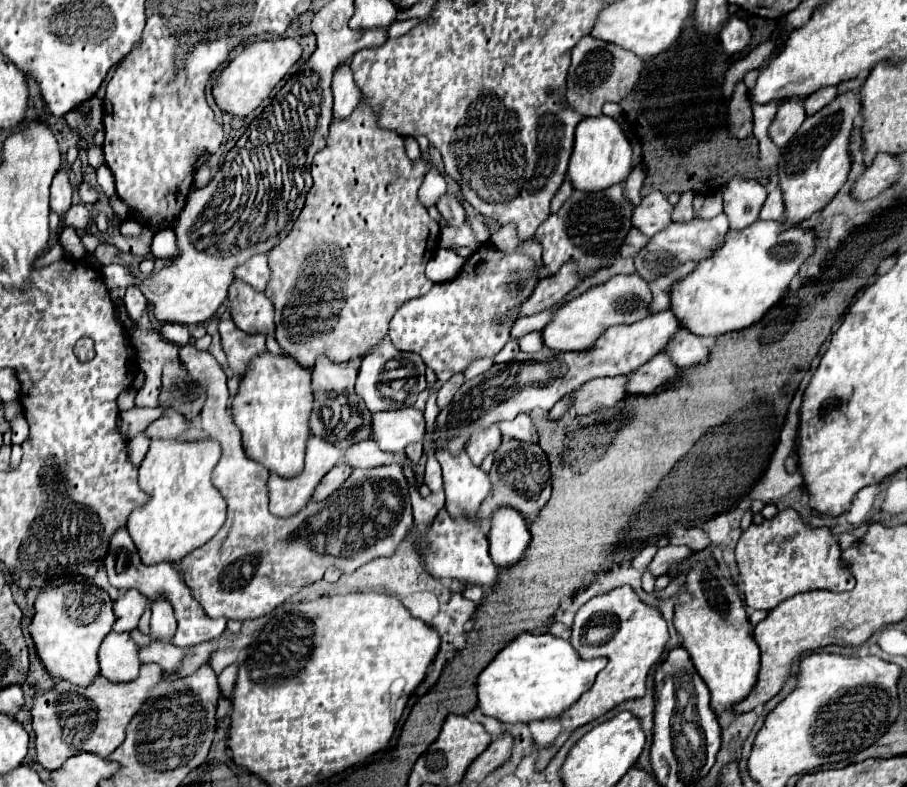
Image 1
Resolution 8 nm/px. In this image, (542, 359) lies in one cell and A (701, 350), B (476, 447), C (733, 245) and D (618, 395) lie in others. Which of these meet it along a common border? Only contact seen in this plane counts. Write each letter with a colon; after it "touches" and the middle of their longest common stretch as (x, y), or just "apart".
A: touches (672, 339)
B: touches (476, 431)
C: touches (676, 317)
D: touches (600, 377)

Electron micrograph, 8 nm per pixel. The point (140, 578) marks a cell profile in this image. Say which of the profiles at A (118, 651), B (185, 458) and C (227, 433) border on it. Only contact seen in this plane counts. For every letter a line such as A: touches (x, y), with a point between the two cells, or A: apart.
A: apart
B: touches (140, 555)
C: touches (196, 598)

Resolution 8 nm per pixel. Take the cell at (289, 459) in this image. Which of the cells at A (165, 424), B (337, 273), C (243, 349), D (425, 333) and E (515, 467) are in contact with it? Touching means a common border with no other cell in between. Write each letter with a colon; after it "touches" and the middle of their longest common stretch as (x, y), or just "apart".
A: apart
B: touches (297, 362)
C: touches (250, 362)
D: apart
E: apart

